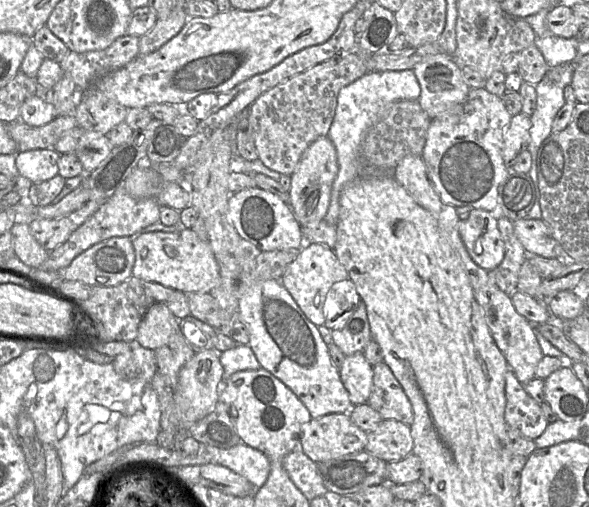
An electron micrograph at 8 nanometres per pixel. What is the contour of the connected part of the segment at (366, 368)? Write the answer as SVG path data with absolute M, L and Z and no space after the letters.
M363 352L346 356L339 368L339 374L352 405L367 403L372 393L373 366L365 359Z

